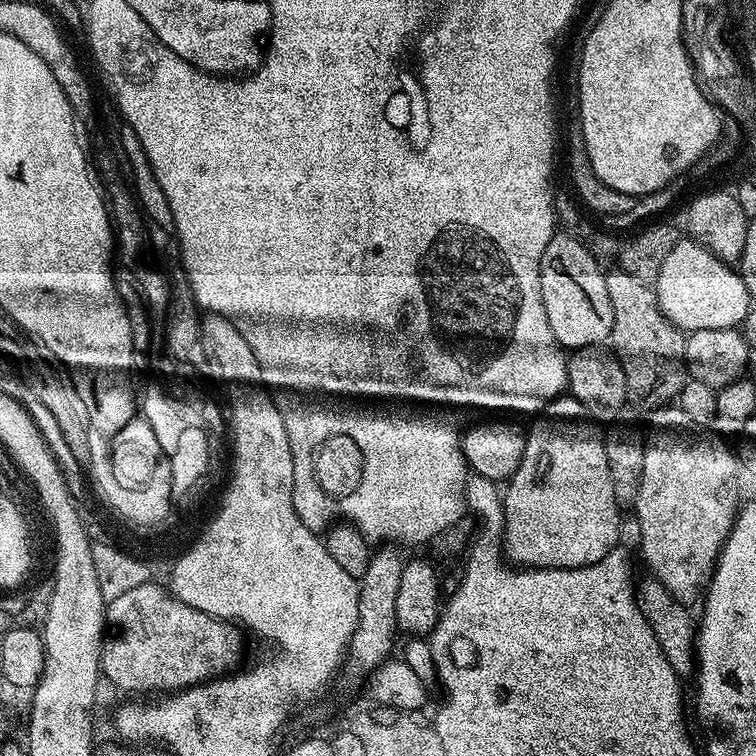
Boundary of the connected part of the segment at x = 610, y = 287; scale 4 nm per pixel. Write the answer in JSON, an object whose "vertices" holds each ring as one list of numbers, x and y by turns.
{"vertices":[[623,270,609,271,606,275,606,290,610,293,610,306,614,310,614,326,610,337,611,351,620,359,622,370,626,374,628,399,634,405,641,404,647,410,655,410,661,406,668,406,679,397,684,389,686,369,684,361,685,333,675,328,662,314,658,306,656,289,647,280,634,278,634,274,626,274]]}

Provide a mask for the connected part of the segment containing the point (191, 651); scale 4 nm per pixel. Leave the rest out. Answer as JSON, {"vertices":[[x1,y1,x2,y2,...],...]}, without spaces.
{"vertices":[[149,582,107,601,100,670,107,683,124,692,180,692,235,669,244,656,243,635,237,625,186,606,163,583]]}

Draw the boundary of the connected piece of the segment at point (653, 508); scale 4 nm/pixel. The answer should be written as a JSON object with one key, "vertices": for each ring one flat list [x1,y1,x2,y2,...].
{"vertices":[[692,430,696,432,660,432,653,440,647,441,644,450,644,465,642,466,642,478,638,486,638,494,634,501,636,508,636,524,640,527,640,550,644,554,644,560,648,563,647,570,658,582,670,592,678,601,689,602,701,595,708,587,708,581,712,579,712,572,716,569,716,559,720,557,720,551,724,548,726,538,730,534,732,524,736,520,738,505,741,503,740,480,736,477,738,472,738,456,735,451,727,448,725,441,719,435,709,434,704,430]]}

